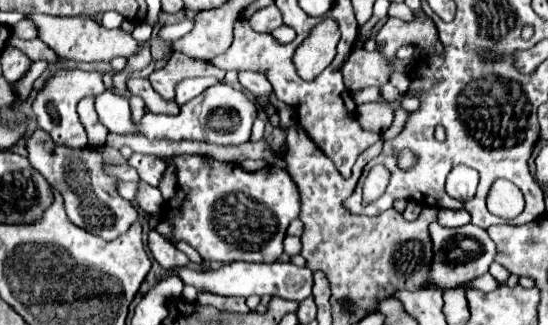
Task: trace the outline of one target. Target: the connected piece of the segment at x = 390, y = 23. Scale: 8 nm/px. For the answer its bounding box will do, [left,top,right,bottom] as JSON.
[376,16,444,60]

